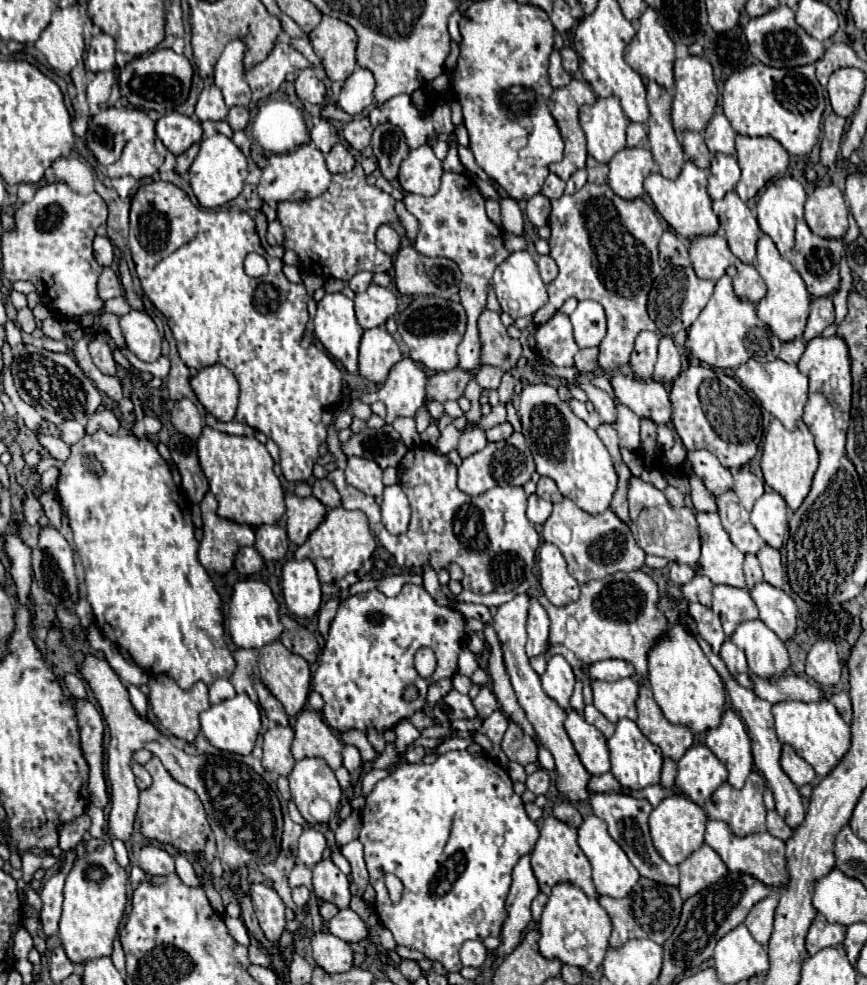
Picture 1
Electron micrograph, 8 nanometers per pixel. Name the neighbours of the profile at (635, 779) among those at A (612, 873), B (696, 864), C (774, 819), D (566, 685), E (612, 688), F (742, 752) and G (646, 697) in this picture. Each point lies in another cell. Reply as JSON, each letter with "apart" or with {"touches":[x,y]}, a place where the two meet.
{"A":"apart","B":"apart","C":"apart","D":"apart","E":{"touches":[624,717]},"F":"apart","G":{"touches":[648,738]}}

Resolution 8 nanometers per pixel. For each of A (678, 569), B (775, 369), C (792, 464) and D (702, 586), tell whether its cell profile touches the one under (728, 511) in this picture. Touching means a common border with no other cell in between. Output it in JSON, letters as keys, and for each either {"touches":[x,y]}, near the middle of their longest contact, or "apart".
{"A":"apart","B":"apart","C":"apart","D":"apart"}

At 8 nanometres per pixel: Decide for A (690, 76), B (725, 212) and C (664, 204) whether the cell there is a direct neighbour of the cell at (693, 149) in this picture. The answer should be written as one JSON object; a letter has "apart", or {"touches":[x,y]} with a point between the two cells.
{"A":{"touches":[691,130]},"B":"apart","C":{"touches":[697,165]}}

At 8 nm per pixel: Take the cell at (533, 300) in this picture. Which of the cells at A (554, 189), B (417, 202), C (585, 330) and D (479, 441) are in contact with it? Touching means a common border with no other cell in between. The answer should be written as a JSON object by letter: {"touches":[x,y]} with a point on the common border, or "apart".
{"A":"apart","B":{"touches":[497,266]},"C":"apart","D":"apart"}

